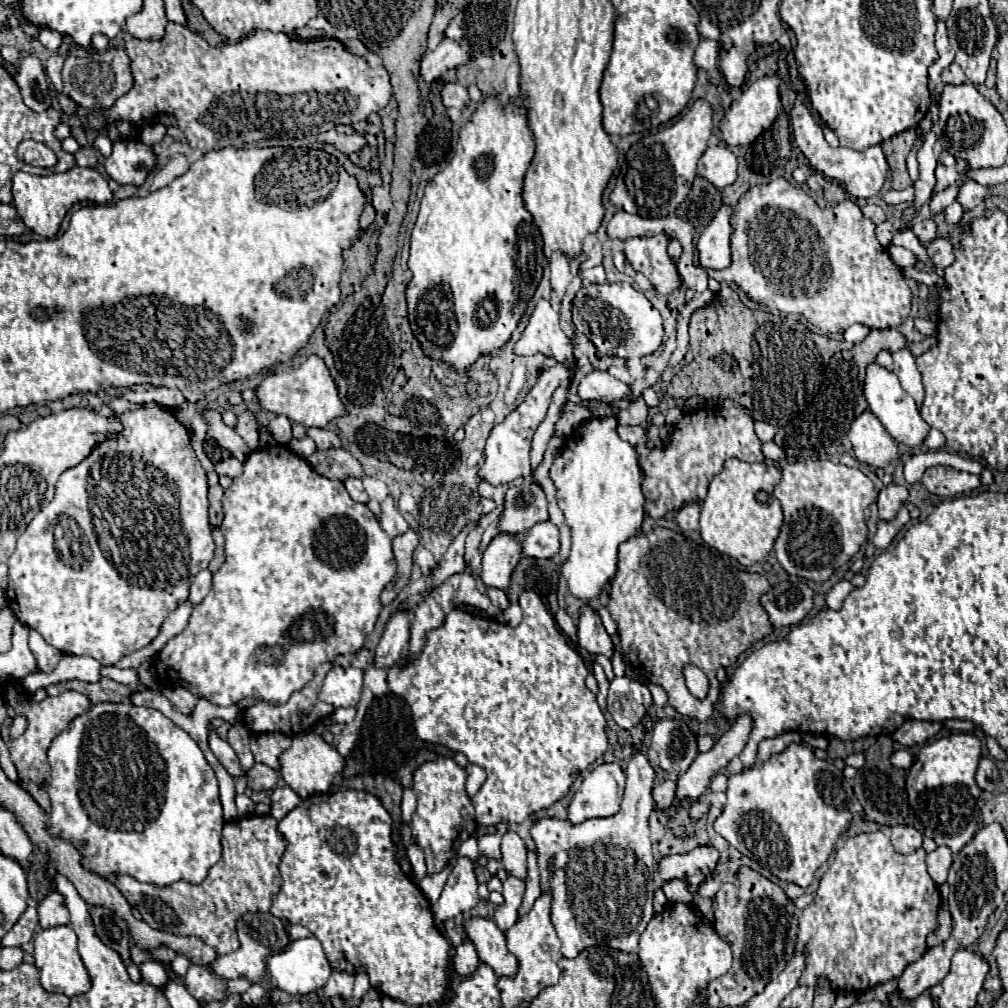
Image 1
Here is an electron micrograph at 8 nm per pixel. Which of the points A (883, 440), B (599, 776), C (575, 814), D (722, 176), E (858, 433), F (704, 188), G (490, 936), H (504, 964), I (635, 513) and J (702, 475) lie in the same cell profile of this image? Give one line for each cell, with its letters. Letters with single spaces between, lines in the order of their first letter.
A E
B C
D
F
G H
I
J

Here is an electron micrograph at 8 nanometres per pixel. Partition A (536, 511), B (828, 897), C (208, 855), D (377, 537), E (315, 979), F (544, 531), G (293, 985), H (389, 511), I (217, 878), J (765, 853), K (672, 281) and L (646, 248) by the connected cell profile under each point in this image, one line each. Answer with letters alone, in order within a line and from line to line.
A
B
C
D
E G
F
H
I
J
K L

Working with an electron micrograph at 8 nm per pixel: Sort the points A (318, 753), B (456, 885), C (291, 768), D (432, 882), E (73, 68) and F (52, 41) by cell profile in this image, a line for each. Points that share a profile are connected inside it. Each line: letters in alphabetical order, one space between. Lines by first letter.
A C
B
D
E
F

